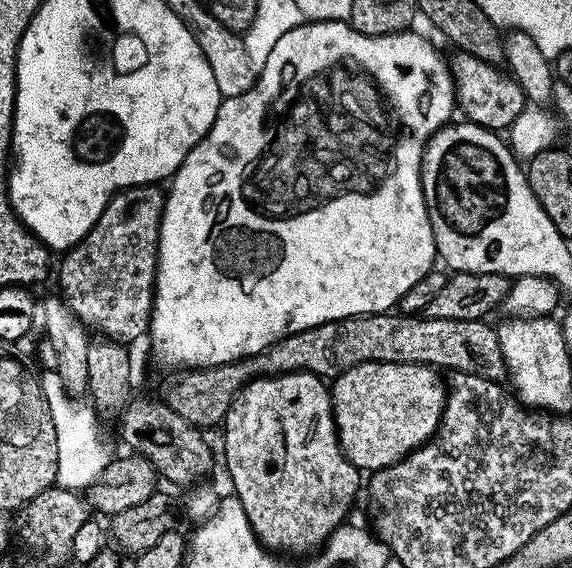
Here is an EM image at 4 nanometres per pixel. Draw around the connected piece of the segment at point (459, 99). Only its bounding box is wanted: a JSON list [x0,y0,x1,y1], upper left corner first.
[450,50,526,132]

